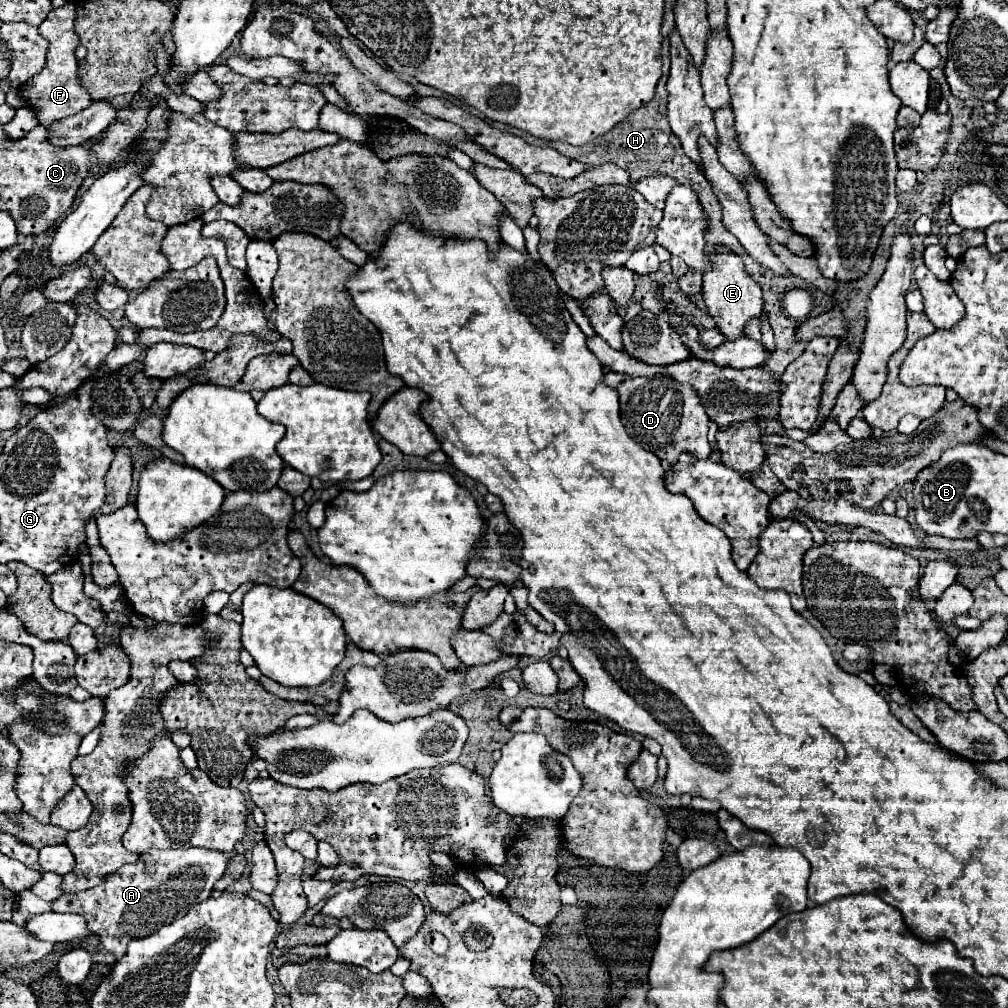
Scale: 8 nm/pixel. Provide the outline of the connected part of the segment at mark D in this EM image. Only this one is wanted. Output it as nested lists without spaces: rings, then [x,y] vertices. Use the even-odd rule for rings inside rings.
[[[606,372],[604,384],[618,390],[620,394],[620,414],[626,432],[642,444],[642,448],[654,452],[660,460],[676,464],[680,454],[688,452],[694,458],[702,460],[710,456],[710,444],[706,440],[708,416],[698,400],[698,394],[684,384],[668,376],[654,378],[630,378],[618,372]]]

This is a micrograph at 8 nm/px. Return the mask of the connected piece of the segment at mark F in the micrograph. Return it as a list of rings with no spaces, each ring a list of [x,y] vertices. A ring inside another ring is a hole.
[[[66,2],[62,8],[50,10],[48,18],[38,28],[40,34],[50,42],[50,48],[46,54],[46,64],[40,74],[36,74],[32,80],[28,80],[26,84],[22,84],[18,88],[26,106],[32,108],[32,112],[36,114],[38,122],[44,128],[52,126],[52,122],[56,122],[56,120],[78,114],[80,110],[84,110],[92,104],[88,90],[84,90],[84,86],[80,86],[80,78],[78,78],[78,64],[76,64],[76,56],[74,56],[74,50],[78,46],[78,34],[74,30],[74,18],[76,18],[74,14],[76,12],[74,12],[72,2]]]

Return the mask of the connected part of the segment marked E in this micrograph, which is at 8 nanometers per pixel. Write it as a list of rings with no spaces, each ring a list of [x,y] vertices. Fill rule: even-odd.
[[[718,248],[712,254],[712,270],[708,270],[702,280],[704,280],[702,298],[706,302],[708,314],[716,322],[716,328],[722,332],[726,340],[744,336],[744,326],[750,320],[762,316],[764,300],[762,300],[762,288],[752,280],[752,276],[746,274],[742,260],[736,254]]]

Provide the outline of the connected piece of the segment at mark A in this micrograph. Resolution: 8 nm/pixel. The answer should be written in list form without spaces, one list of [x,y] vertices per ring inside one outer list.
[[[174,848],[174,850],[152,850],[142,854],[136,864],[122,866],[116,874],[110,874],[102,884],[78,892],[62,894],[54,900],[54,912],[72,912],[86,918],[92,934],[98,934],[102,946],[122,958],[126,946],[134,938],[152,934],[164,924],[174,922],[190,906],[208,900],[216,880],[226,872],[230,856],[226,852],[208,848]]]

